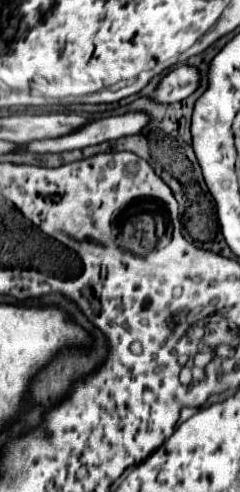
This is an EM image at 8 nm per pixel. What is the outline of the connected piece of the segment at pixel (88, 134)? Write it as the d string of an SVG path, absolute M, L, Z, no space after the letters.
M127 112L121 116L109 116L95 122L89 122L87 126L79 128L77 132L57 138L57 140L39 140L31 142L25 148L29 152L65 152L75 148L85 148L91 144L101 144L105 140L117 140L123 136L141 134L143 128L149 124L149 114L145 112Z

